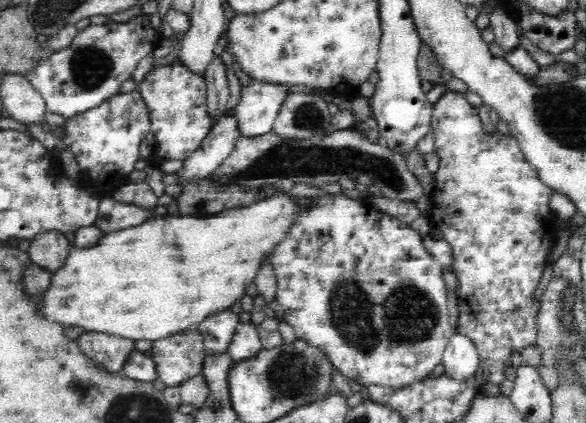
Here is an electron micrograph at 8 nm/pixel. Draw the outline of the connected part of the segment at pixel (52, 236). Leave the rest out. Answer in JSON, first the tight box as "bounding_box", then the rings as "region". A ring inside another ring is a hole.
{"bounding_box":[28,230,71,272],"region":[[[48,230],[37,234],[30,242],[28,256],[33,263],[40,265],[48,272],[63,265],[71,249],[65,233],[58,230]]]}

